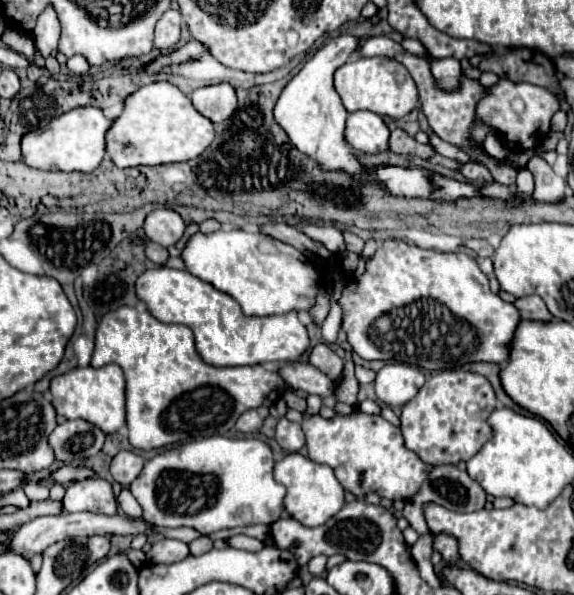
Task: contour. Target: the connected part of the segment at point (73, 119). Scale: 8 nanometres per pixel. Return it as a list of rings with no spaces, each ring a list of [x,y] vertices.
[[[85,106],[69,110],[55,120],[49,128],[35,130],[23,136],[21,150],[23,160],[39,170],[63,170],[63,172],[93,172],[105,156],[105,134],[111,128],[113,120],[103,114],[103,110]]]

